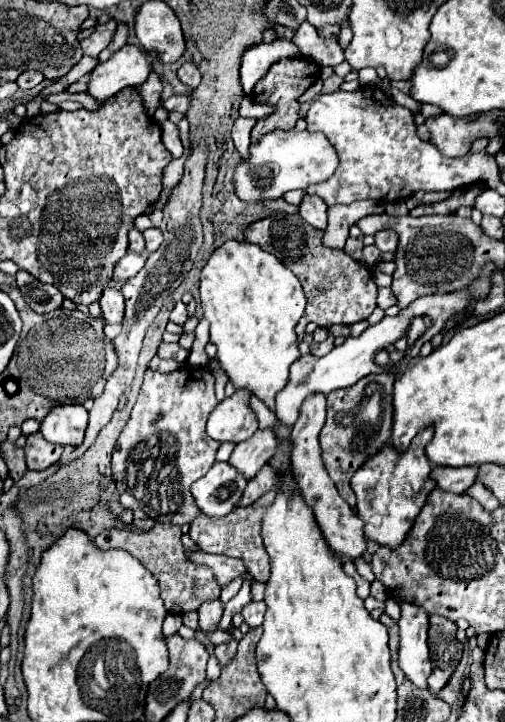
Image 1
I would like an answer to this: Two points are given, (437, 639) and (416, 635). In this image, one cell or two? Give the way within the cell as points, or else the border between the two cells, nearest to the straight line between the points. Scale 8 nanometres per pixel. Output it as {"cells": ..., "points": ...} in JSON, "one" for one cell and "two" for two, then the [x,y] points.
{"cells":"two","points":[[428,688],[428,677],[430,677],[432,672],[430,652],[427,644],[429,614]]}

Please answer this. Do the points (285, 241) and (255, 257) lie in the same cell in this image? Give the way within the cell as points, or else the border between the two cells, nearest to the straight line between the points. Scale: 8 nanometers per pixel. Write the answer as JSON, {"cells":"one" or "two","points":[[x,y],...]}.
{"cells":"two","points":[[244,240],[258,245],[264,251],[276,256],[300,280],[307,303],[304,314],[296,326]]}

